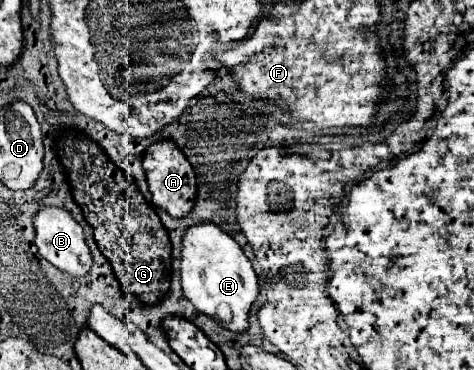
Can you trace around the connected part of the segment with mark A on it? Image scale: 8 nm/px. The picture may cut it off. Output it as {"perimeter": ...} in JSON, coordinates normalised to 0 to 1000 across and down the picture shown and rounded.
{"perimeter":[[[344,378],[344,384],[323,389],[302,422],[302,454],[310,470],[314,519],[323,530],[323,541],[319,541],[323,557],[348,568],[365,589],[386,589],[407,568],[411,535],[416,535],[411,465],[403,454],[403,443],[395,438],[390,416],[378,400],[369,400],[369,389],[361,378]]]}

